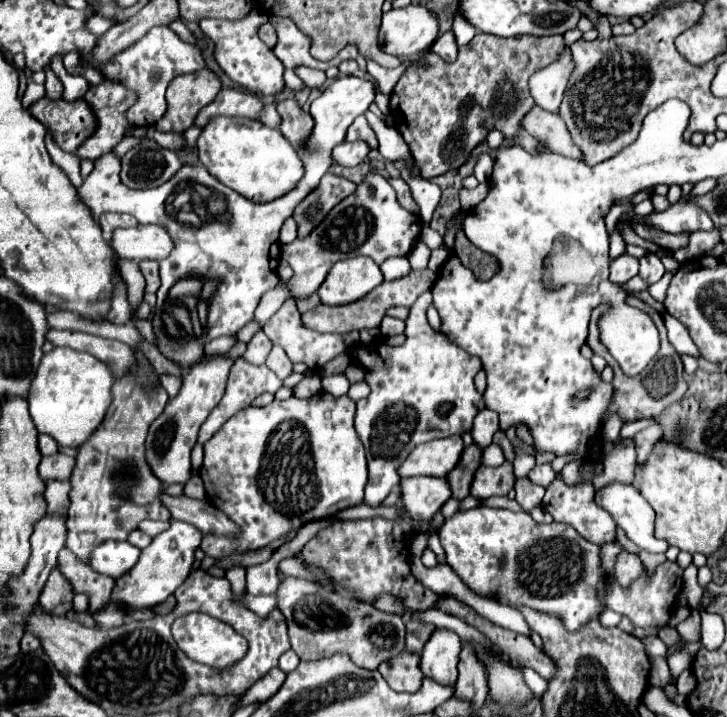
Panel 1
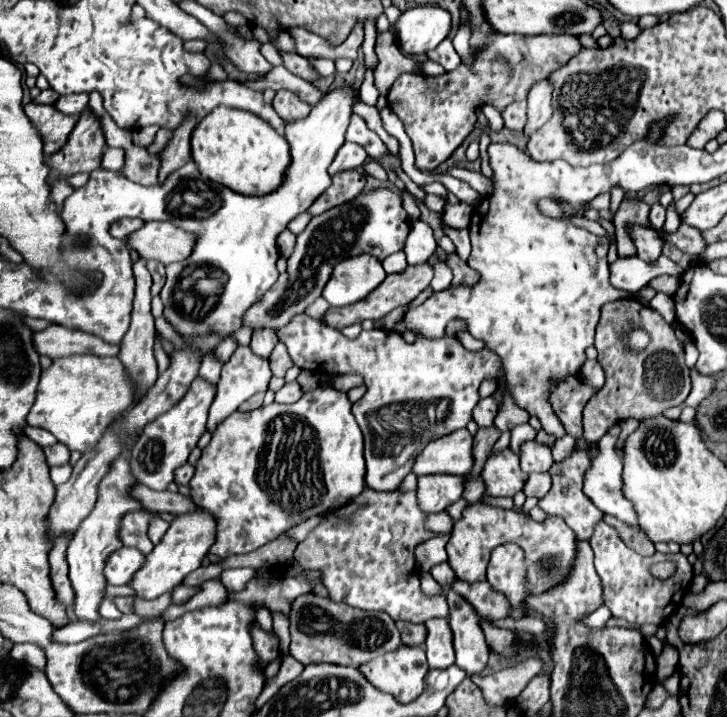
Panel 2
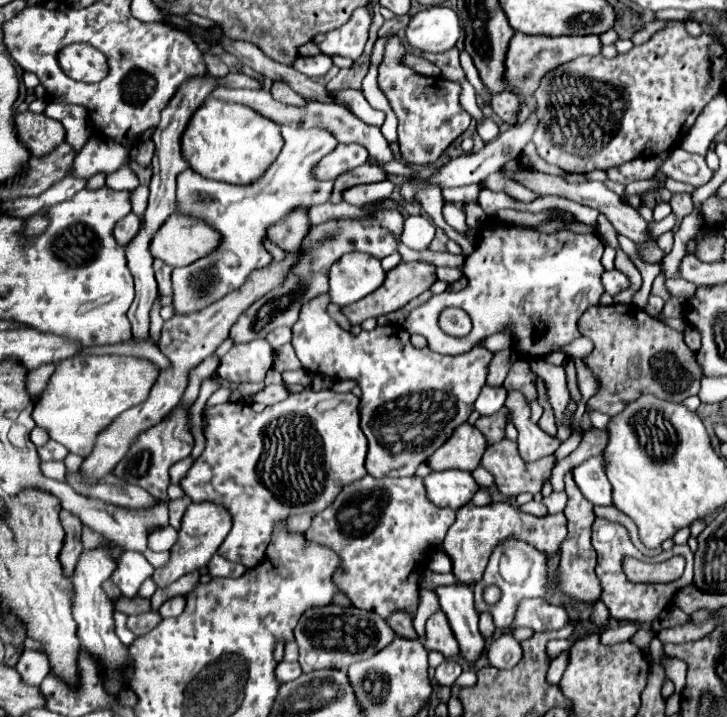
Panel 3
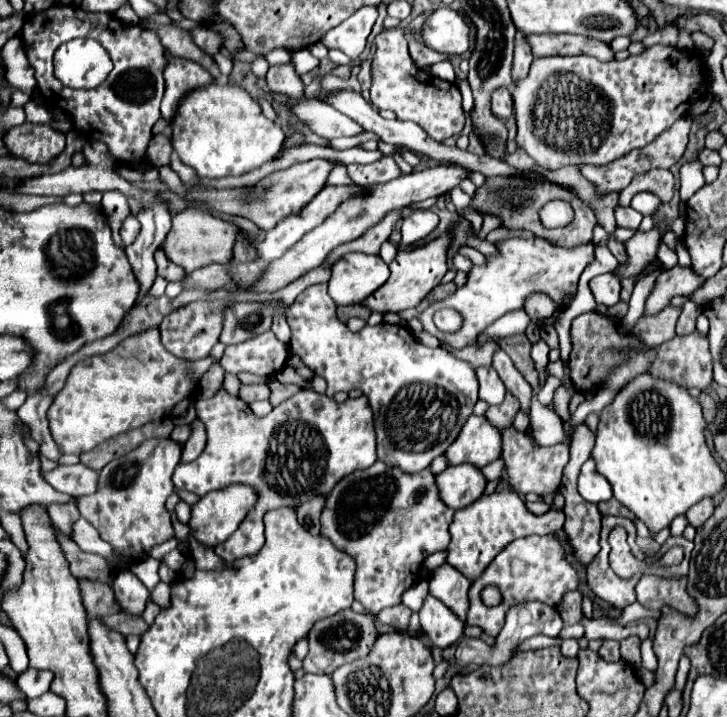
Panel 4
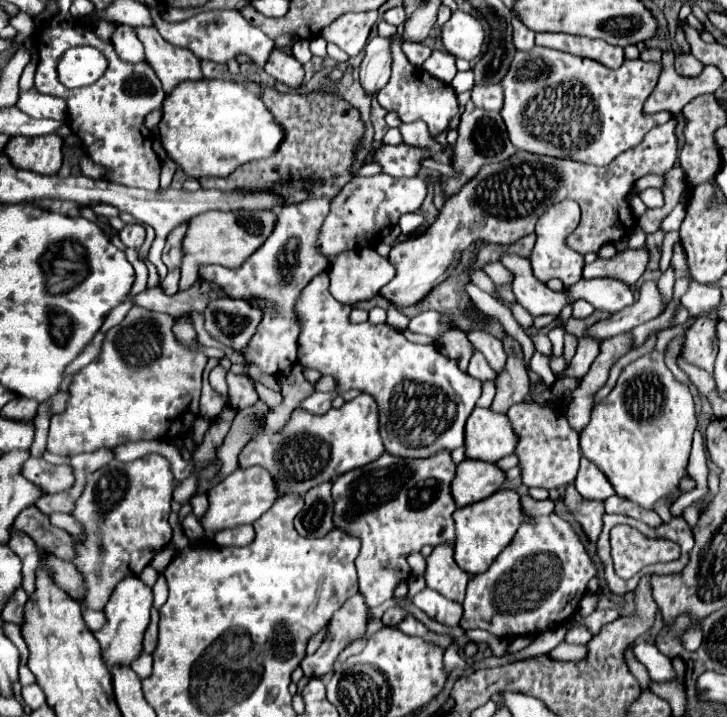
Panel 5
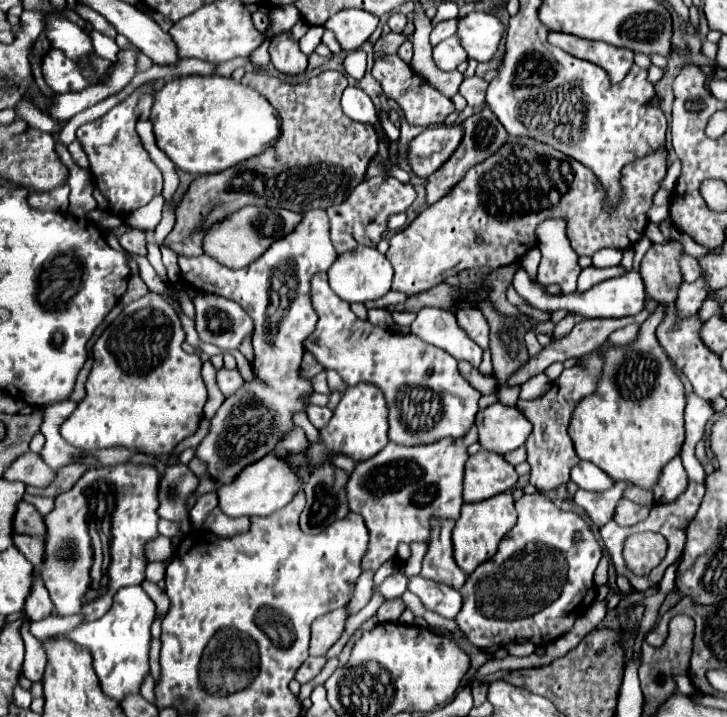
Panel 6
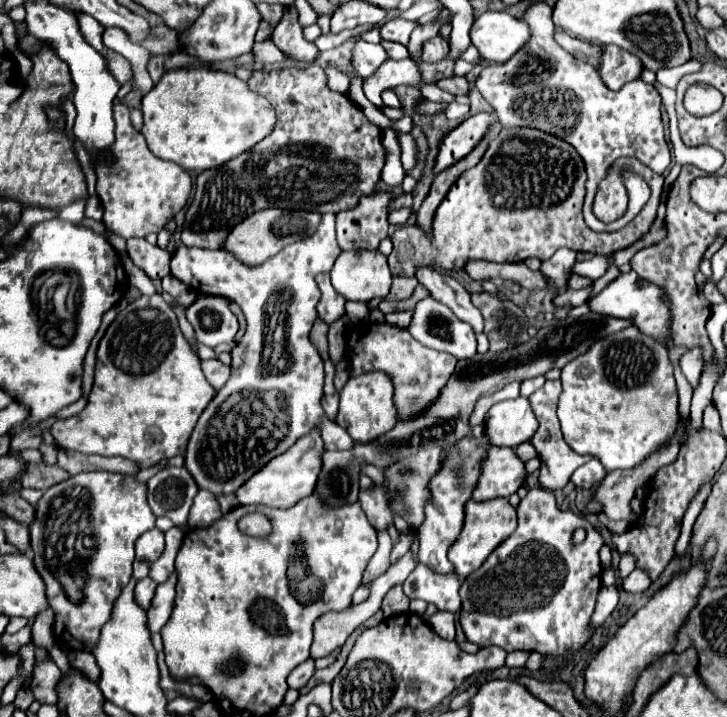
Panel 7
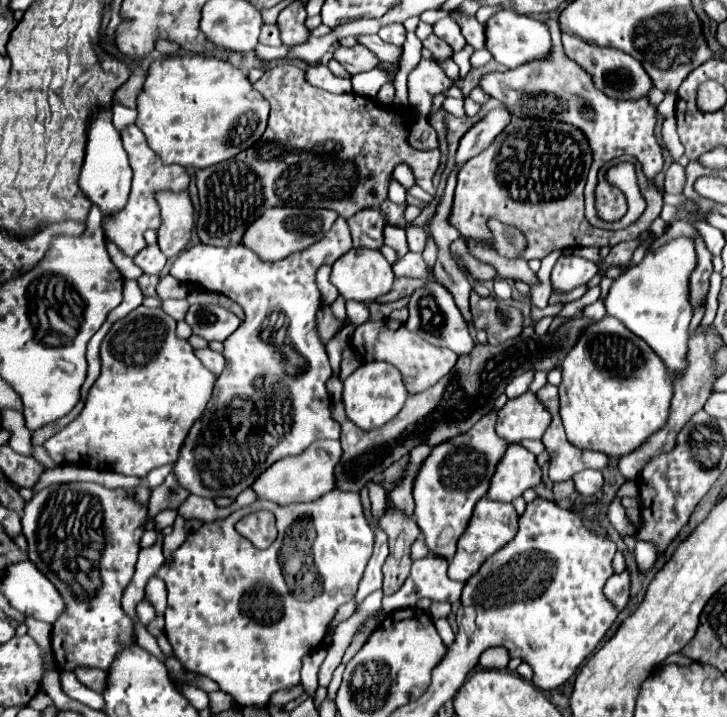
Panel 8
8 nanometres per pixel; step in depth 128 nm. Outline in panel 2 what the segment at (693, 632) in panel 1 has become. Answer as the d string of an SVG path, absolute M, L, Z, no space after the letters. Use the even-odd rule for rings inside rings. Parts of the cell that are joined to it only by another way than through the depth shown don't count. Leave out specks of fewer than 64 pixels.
M666 644L656 660L656 682L662 682L666 676L676 672L678 664L678 650L672 644Z

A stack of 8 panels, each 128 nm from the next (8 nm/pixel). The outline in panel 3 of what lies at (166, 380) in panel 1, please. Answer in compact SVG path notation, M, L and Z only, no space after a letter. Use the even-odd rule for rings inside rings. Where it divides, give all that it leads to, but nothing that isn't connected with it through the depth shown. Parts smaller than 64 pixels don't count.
M154 304L152 308L152 316L150 316L150 336L152 336L152 342L158 344L160 342L160 332L162 332L162 316L160 316L160 306Z

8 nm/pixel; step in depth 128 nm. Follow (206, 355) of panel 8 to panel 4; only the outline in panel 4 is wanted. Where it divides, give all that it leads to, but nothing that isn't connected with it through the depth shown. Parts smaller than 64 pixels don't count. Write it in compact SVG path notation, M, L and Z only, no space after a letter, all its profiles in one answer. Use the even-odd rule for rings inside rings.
M250 384L250 386L240 386L240 398L246 404L252 404L256 400L268 400L270 398L270 388L266 384Z

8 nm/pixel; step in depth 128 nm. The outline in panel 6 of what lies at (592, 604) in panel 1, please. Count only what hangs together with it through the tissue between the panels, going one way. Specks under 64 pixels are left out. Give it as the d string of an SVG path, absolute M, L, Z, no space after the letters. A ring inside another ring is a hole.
M510 492L496 494L484 502L462 504L460 518L456 520L452 532L452 542L454 542L454 560L464 570L464 574L474 572L480 564L488 562L496 554L500 540L512 530L514 524L516 524L516 510Z

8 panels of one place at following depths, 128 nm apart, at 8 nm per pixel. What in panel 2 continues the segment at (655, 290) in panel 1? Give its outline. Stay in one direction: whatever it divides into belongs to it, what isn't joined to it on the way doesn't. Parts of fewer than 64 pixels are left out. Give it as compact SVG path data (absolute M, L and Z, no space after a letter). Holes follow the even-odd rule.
M658 292L652 300L650 300L650 306L662 314L662 318L672 324L674 322L674 304L672 304L672 298L664 292Z

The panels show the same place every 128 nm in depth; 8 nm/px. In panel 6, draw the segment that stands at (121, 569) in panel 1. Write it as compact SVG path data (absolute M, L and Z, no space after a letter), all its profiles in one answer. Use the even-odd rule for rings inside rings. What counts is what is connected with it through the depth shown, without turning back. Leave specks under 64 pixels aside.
M124 586L114 596L112 608L94 622L86 622L76 630L59 634L70 638L92 652L94 670L100 678L100 684L108 696L122 700L128 692L138 692L144 676L148 674L148 650L150 650L150 626L156 616L154 600L144 592L142 586Z

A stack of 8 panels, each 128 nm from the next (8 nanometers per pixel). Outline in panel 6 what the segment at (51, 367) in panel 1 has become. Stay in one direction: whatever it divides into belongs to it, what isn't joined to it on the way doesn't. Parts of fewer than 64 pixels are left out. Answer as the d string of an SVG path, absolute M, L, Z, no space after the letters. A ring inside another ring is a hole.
M148 292L140 300L128 304L118 314L118 318L106 326L102 334L122 334L122 356L120 340L108 340L106 336L104 344L98 342L94 352L94 364L86 380L86 396L60 426L60 436L68 444L84 450L122 444L130 448L140 448L142 452L172 452L178 442L198 430L198 424L204 416L202 408L208 398L206 386L200 376L202 360L200 356L182 350L184 330L174 308L158 294Z

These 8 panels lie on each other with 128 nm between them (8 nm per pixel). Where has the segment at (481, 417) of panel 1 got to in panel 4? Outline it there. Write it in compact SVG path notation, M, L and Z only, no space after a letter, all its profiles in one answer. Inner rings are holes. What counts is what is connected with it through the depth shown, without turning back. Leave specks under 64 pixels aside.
M478 368L476 372L480 380L480 400L488 402L490 406L498 406L506 396L506 388L500 376L496 376L494 368Z

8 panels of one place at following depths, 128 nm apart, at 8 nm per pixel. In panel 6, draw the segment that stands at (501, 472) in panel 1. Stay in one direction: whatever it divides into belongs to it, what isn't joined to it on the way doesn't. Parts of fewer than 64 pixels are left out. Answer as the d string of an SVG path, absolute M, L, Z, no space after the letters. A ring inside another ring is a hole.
M700 278L698 282L694 282L694 284L682 284L680 288L678 288L678 300L676 300L676 310L678 310L678 318L688 318L688 316L694 316L698 310L700 310L700 306L702 306L702 302L704 302L704 298L706 298L706 290L708 290L708 286L704 284L704 280ZM630 324L626 328L620 328L620 330L612 332L604 346L600 346L594 352L580 358L580 362L574 368L564 370L562 376L556 382L552 382L552 388L542 398L518 400L516 402L516 408L532 424L532 434L528 436L524 446L526 446L526 452L528 452L526 462L530 464L530 484L534 484L540 492L558 488L560 484L566 484L570 480L570 470L574 468L576 462L580 462L580 458L576 456L572 438L568 434L572 412L582 398L594 394L596 384L600 382L600 376L602 376L602 368L604 368L604 352L608 348L630 346L638 338L638 330L640 330L640 324Z

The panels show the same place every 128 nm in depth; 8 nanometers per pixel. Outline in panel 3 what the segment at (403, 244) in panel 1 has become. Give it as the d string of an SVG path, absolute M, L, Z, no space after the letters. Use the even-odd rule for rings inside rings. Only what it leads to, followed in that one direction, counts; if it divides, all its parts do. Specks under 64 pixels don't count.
M396 208L376 210L370 212L366 218L326 220L318 226L310 226L308 234L302 240L304 252L286 274L282 286L270 290L268 294L258 298L246 312L242 312L230 330L230 338L236 340L236 344L244 344L256 338L264 338L278 326L294 326L300 308L306 302L314 300L316 296L328 292L328 270L336 260L340 260L340 256L348 252L366 252L382 260L392 252L398 252L398 240L402 236L402 228L404 228L404 216Z

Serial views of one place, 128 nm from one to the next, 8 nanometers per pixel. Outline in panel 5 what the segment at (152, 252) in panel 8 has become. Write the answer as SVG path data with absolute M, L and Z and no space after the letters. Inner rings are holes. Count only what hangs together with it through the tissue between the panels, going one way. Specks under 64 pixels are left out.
M126 224L122 230L120 230L120 240L124 242L124 246L130 246L130 248L140 248L142 242L146 238L146 230L142 224Z

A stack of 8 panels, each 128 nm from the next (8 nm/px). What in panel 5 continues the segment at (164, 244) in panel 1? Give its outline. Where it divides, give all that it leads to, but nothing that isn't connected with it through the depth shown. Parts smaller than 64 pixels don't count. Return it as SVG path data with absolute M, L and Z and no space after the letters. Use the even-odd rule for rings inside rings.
M204 212L188 220L188 230L182 240L182 278L180 288L196 282L200 268L208 264L220 264L226 268L240 266L264 240L270 236L276 222L274 212Z

